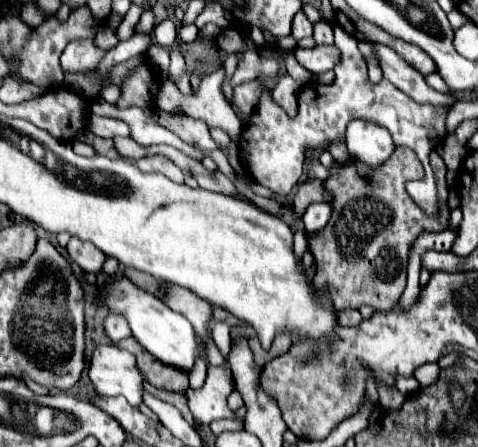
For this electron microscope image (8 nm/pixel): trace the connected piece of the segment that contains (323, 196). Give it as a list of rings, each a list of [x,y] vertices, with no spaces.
[[[305,180],[299,184],[295,200],[293,200],[293,210],[295,216],[301,218],[301,214],[305,212],[305,208],[313,202],[331,202],[331,194],[325,190],[323,180]]]

